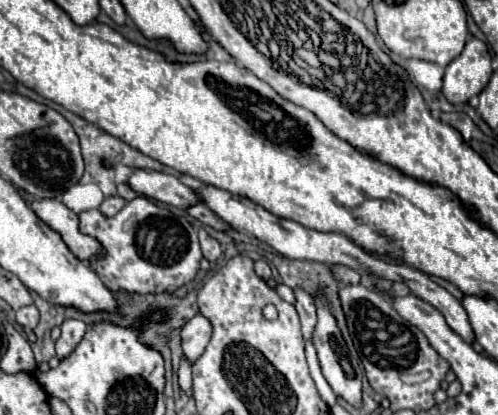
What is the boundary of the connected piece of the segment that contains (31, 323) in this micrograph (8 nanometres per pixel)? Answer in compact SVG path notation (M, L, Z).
M30 304L30 306L16 310L16 322L22 328L36 328L38 326L38 308L34 304Z

